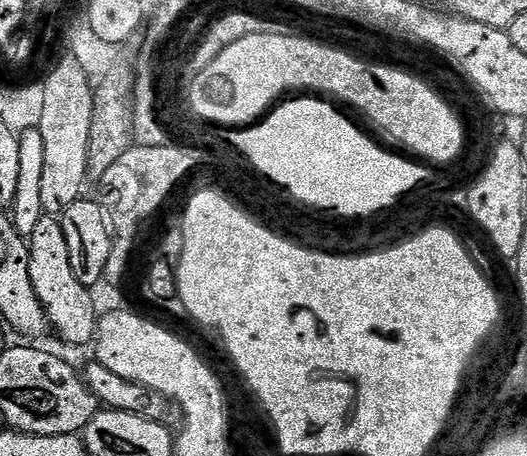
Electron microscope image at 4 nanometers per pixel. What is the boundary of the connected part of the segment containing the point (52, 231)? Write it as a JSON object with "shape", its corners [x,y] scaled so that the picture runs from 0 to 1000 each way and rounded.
{"shape":[[[85,474],[72,482],[65,509],[51,522],[57,553],[57,623],[65,623],[65,640],[72,640],[72,658],[91,695],[91,713],[129,759],[159,759],[182,739],[186,678],[175,656],[176,638],[157,627],[140,605],[140,588],[133,588],[133,553],[125,553],[125,509],[118,500],[114,478]]]}

